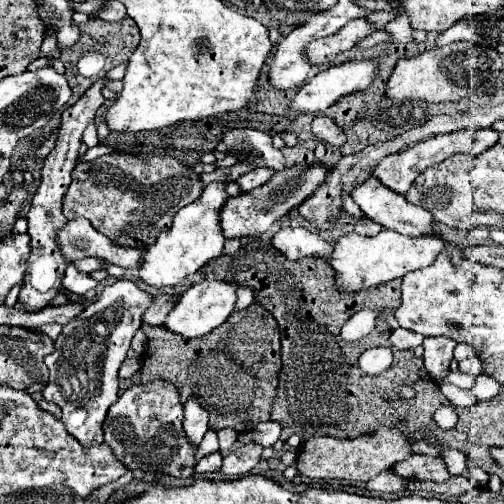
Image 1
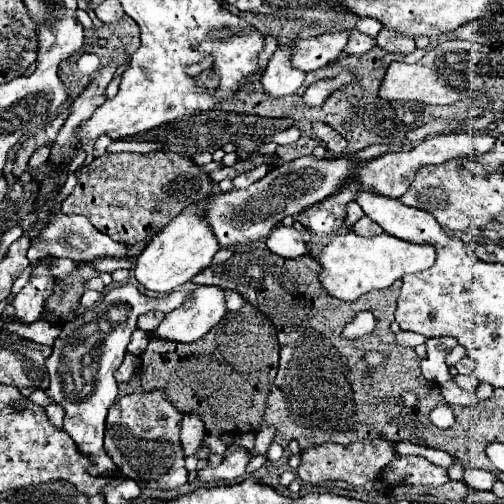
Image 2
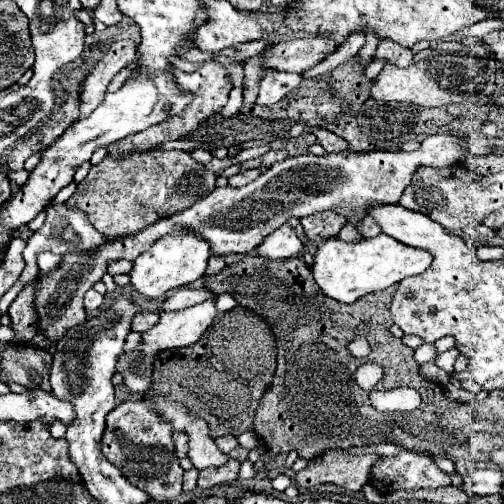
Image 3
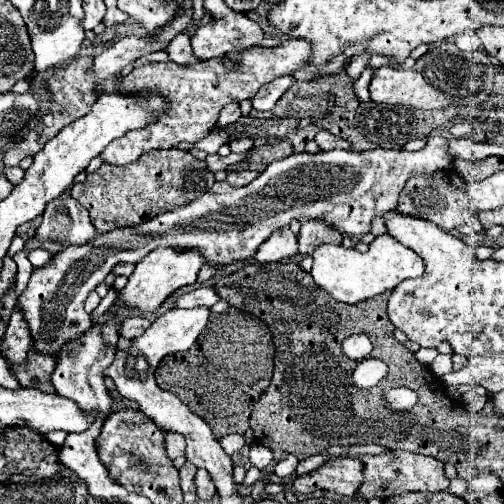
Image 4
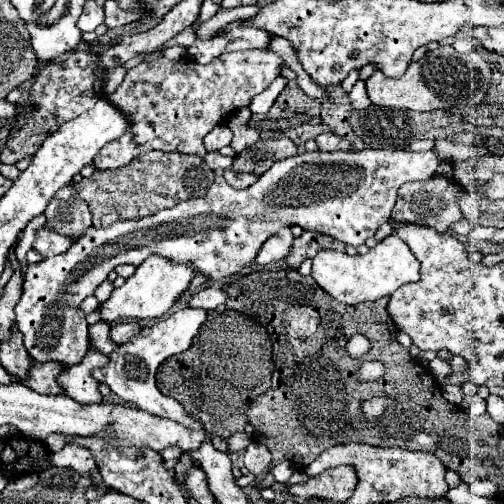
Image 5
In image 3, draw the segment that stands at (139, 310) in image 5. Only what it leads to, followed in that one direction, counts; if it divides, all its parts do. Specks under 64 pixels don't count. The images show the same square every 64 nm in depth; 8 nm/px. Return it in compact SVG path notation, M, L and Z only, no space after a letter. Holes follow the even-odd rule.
M176 228L168 236L156 240L146 252L142 252L136 258L134 268L130 272L130 282L132 282L136 292L156 300L172 288L180 288L180 286L186 286L186 284L202 278L206 272L210 256L212 256L212 250L210 250L208 240L204 240L194 230Z

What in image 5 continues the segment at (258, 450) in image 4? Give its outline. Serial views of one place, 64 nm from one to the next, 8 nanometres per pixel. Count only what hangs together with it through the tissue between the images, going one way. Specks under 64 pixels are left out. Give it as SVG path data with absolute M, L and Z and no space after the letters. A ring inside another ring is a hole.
M252 442L248 448L246 448L246 454L244 454L244 466L252 472L252 474L260 474L260 472L264 472L268 466L270 466L270 462L272 462L272 454L270 454L270 450L264 446L264 444L260 444L260 442Z

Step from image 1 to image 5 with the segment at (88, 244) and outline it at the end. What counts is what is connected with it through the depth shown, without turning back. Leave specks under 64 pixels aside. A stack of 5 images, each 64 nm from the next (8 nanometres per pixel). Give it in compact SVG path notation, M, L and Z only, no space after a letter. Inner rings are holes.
M72 186L62 188L48 204L46 212L46 226L62 232L72 242L84 236L84 232L90 228L90 212L84 200L72 192Z

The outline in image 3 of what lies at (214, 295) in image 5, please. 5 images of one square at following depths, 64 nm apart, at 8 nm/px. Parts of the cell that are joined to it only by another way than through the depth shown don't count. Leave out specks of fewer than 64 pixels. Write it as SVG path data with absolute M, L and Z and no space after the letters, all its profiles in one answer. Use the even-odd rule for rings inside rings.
M180 288L172 294L172 298L166 298L164 302L160 302L160 310L182 310L182 308L188 308L206 300L206 296L212 296L212 292L206 288L200 288L200 290Z

